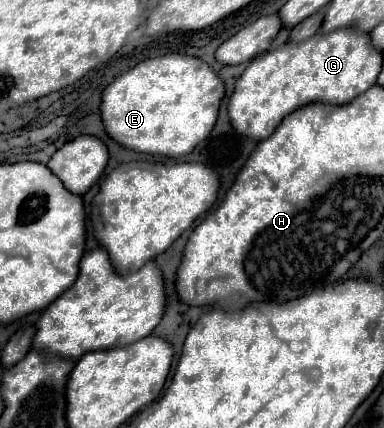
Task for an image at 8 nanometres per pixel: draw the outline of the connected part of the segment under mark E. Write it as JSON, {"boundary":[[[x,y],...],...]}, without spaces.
{"boundary":[[[166,53],[140,61],[128,73],[116,77],[102,93],[102,121],[106,133],[136,153],[180,157],[204,141],[224,99],[224,81],[200,59]]]}

